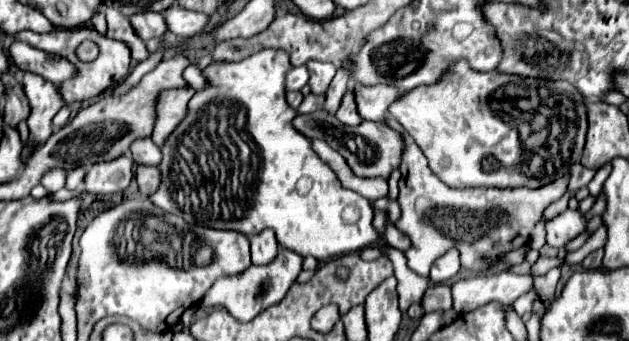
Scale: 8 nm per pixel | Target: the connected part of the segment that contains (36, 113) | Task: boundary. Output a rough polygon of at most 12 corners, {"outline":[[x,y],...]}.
{"outline":[[24,73],[30,135],[22,165],[52,135],[52,117],[64,107],[56,85]]}

